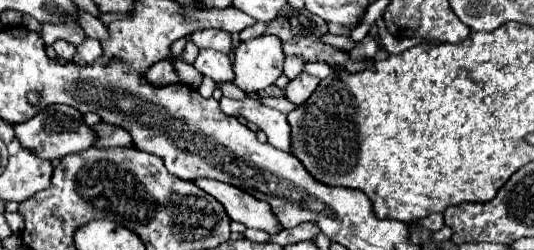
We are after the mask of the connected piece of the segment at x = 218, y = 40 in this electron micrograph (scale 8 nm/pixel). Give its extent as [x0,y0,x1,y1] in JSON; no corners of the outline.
[191,28,231,54]

